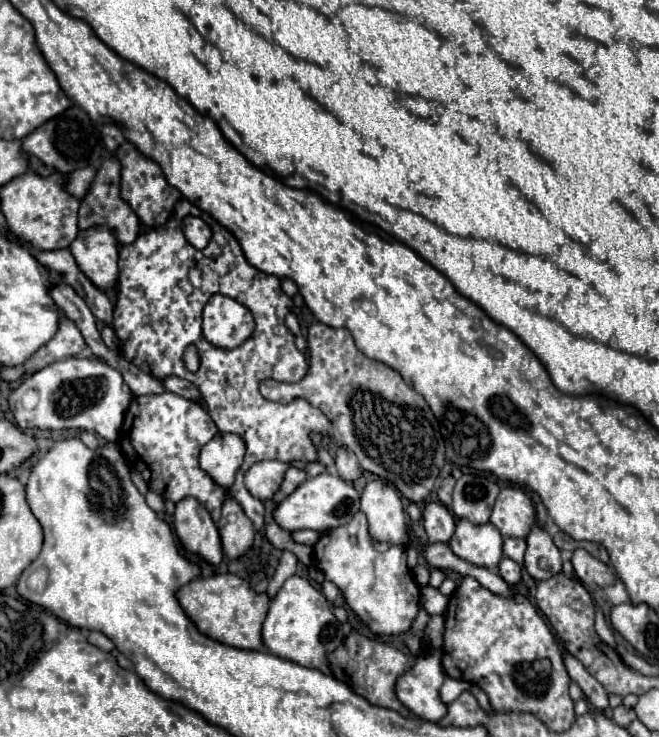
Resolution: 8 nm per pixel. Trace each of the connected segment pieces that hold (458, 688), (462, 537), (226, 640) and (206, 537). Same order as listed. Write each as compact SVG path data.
M446 677L442 689L440 689L440 697L444 703L450 703L454 701L462 691L468 691L468 687L472 687L472 683L468 681L462 681L462 679L452 679L452 677Z
M458 519L456 531L448 545L454 555L478 567L494 569L502 559L502 535L492 523L474 525L466 519Z
M212 575L208 579L194 579L190 585L178 591L178 599L186 609L186 615L194 621L194 625L210 639L216 639L224 645L238 649L258 651L264 647L262 643L262 623L266 619L270 597L266 593L256 593L248 579L238 575Z
M184 497L176 503L174 529L188 551L204 557L212 565L218 565L222 561L222 543L218 529L198 499Z

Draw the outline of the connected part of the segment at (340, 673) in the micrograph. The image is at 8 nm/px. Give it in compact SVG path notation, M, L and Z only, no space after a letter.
M352 629L348 633L348 637L342 641L342 645L338 649L334 649L332 653L328 653L328 663L330 663L330 671L336 679L350 685L358 695L366 697L372 705L382 705L386 709L394 709L394 711L402 713L402 717L410 715L410 711L396 697L398 677L404 675L412 667L412 659L408 655L404 655L402 651L398 651L386 643L380 643L376 639L370 639L362 633L358 633L356 629Z

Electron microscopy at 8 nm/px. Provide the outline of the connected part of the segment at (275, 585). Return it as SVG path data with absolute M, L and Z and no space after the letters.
M290 551L282 553L278 569L276 569L276 573L274 573L274 577L270 579L270 585L268 585L268 595L270 597L274 597L276 591L284 585L284 581L296 573L296 563L298 563L298 559Z

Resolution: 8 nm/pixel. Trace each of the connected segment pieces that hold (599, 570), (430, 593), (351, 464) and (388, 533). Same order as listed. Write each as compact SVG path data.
M584 549L574 551L572 565L574 565L576 577L582 583L592 583L594 581L598 587L610 587L610 585L616 583L616 575L612 573L612 569L606 563L602 563L600 559L586 553Z
M422 587L422 607L430 613L430 615L442 615L446 611L450 597L442 595L438 589L434 587Z
M338 447L336 449L336 455L334 455L334 463L336 463L336 469L338 469L338 475L344 479L344 481L354 481L360 477L362 469L356 461L356 455L348 449L348 447Z
M382 479L368 481L362 493L360 509L368 517L370 535L376 539L378 549L408 543L406 513L400 501L400 493L394 485Z

